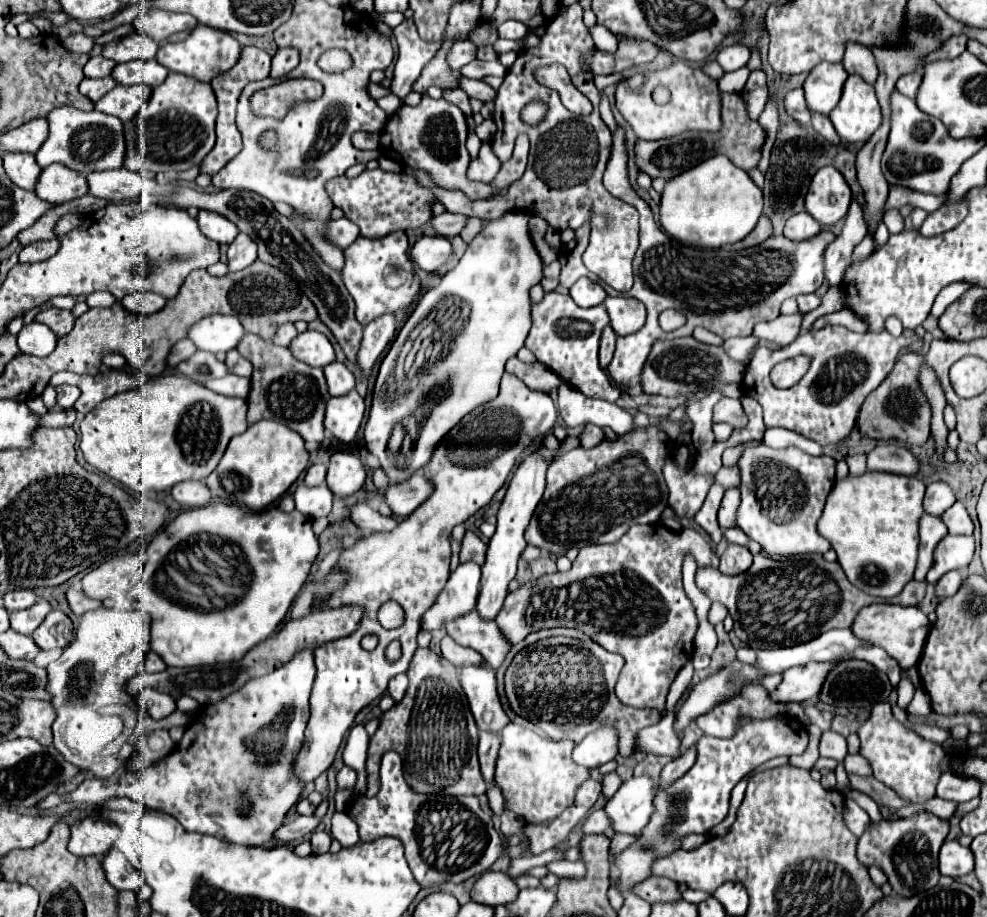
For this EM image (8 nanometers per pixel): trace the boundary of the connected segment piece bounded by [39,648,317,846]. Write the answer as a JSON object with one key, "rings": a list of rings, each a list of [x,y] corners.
{"rings":[[[309,648],[309,652],[299,652],[297,656],[293,656],[293,660],[289,660],[289,664],[277,668],[277,672],[271,672],[257,680],[249,680],[249,684],[245,684],[245,688],[241,688],[239,692],[229,694],[217,704],[199,708],[183,736],[183,740],[191,742],[179,742],[173,750],[175,754],[165,756],[159,764],[153,764],[143,772],[119,776],[115,774],[105,780],[87,776],[77,790],[69,794],[47,796],[39,806],[55,808],[61,802],[101,806],[105,800],[125,796],[145,808],[163,808],[167,814],[173,814],[187,832],[217,832],[213,836],[229,842],[237,842],[243,846],[261,846],[263,842],[271,840],[271,834],[283,824],[287,810],[299,800],[305,788],[305,784],[299,782],[291,774],[291,770],[297,752],[303,746],[303,732],[309,720],[309,694],[313,688],[315,674],[317,668],[313,664],[313,648]]]}

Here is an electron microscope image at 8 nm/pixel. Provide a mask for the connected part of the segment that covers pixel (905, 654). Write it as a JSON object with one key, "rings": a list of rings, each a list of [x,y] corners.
{"rings":[[[871,604],[869,608],[861,608],[857,614],[857,620],[851,624],[851,632],[861,638],[869,640],[875,646],[881,646],[897,660],[897,664],[905,670],[909,666],[915,666],[921,658],[925,638],[929,634],[929,620],[927,616],[913,606],[895,606],[895,604]]]}

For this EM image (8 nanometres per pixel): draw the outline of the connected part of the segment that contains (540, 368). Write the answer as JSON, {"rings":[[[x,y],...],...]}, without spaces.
{"rings":[[[511,358],[507,362],[507,368],[505,368],[509,374],[517,376],[519,380],[525,382],[525,386],[529,386],[531,390],[541,390],[541,392],[551,392],[551,390],[557,390],[559,384],[561,384],[561,378],[551,372],[549,368],[545,368],[543,364],[523,364],[521,360],[517,358]]]}

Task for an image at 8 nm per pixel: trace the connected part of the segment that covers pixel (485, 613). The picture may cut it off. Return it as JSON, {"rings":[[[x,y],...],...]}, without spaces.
{"rings":[[[567,437],[559,446],[559,450],[555,452],[553,458],[543,458],[539,454],[539,450],[531,452],[527,458],[523,458],[523,462],[519,464],[519,468],[515,470],[513,478],[511,478],[511,484],[507,488],[507,494],[501,502],[501,508],[499,508],[499,514],[497,514],[497,532],[495,536],[491,538],[489,542],[489,548],[487,548],[487,560],[483,564],[483,576],[481,576],[481,588],[479,588],[479,595],[477,599],[476,609],[480,616],[485,620],[495,620],[497,618],[497,612],[501,610],[501,604],[507,596],[507,588],[509,588],[509,582],[515,578],[515,572],[517,572],[517,560],[521,556],[521,552],[525,550],[527,542],[523,538],[523,532],[525,528],[529,526],[529,520],[535,512],[535,506],[539,504],[541,496],[543,496],[543,490],[545,490],[545,472],[549,468],[549,464],[557,458],[557,456],[563,456],[565,452],[578,447],[578,437]]]}

